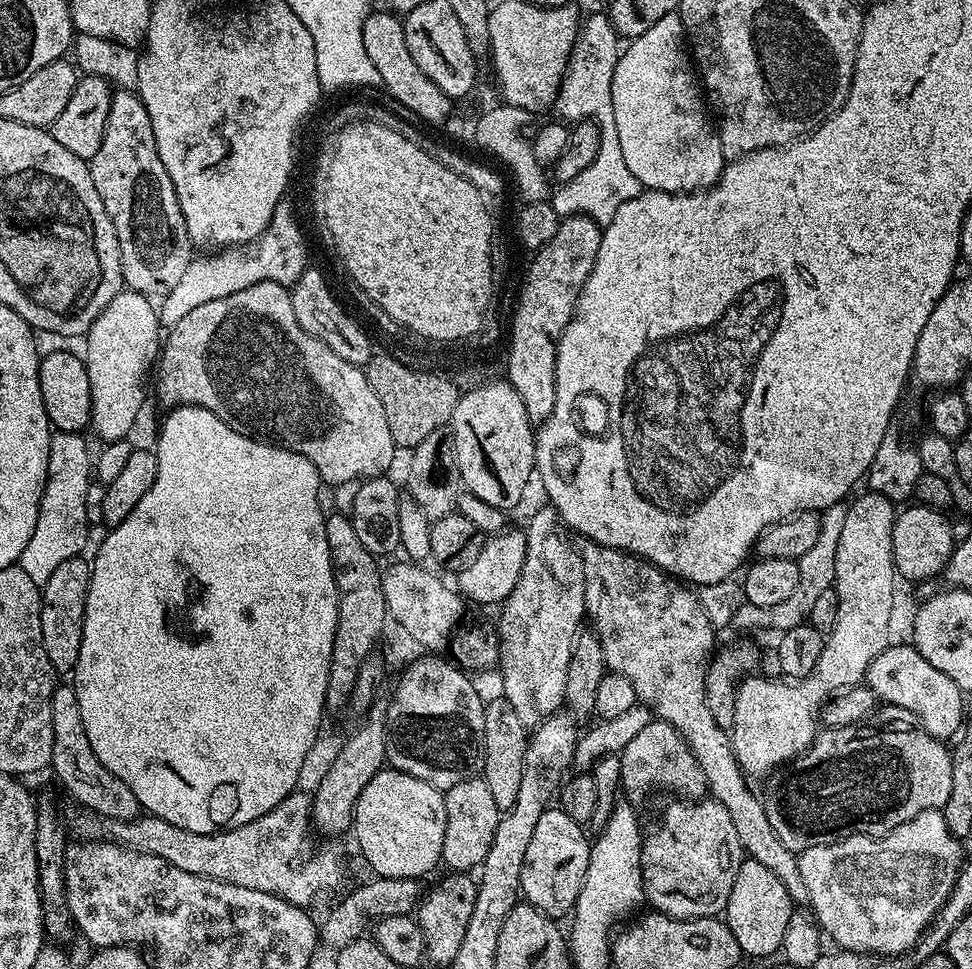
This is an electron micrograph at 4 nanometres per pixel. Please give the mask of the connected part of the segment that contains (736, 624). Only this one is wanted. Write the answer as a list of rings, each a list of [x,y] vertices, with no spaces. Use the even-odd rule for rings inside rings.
[[[843,503],[823,509],[818,539],[814,542],[813,547],[810,550],[806,550],[806,554],[797,561],[799,566],[798,587],[794,590],[794,593],[790,594],[786,601],[778,602],[775,606],[760,607],[754,603],[744,601],[738,606],[738,609],[734,611],[734,616],[732,616],[731,627],[733,629],[744,630],[762,626],[781,633],[807,621],[810,609],[815,605],[816,599],[819,599],[819,595],[823,591],[833,587],[836,581],[836,575],[834,574],[835,555],[837,554],[839,535],[842,534],[843,523],[845,522],[845,510],[846,506]]]

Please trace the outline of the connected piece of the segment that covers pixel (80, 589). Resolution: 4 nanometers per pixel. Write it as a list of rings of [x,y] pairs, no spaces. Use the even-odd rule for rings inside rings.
[[[83,555],[62,562],[42,587],[40,613],[42,614],[42,646],[46,646],[46,658],[57,674],[71,673],[78,662],[78,650],[82,650],[82,626],[86,614],[86,594],[90,590],[92,566]]]

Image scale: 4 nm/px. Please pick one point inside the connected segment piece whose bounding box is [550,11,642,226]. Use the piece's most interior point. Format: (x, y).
(584, 94)

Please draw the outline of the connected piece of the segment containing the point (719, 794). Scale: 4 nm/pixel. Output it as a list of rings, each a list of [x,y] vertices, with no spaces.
[[[584,540],[578,549],[582,568],[585,570],[586,616],[588,620],[592,619],[590,628],[596,633],[602,646],[607,671],[622,674],[622,678],[626,678],[626,682],[634,686],[637,701],[651,708],[655,719],[670,722],[670,726],[674,726],[678,734],[682,734],[702,768],[709,795],[722,802],[728,810],[745,855],[774,871],[790,894],[793,905],[809,905],[809,895],[803,884],[802,872],[798,869],[798,858],[795,853],[783,846],[774,834],[773,827],[766,818],[763,801],[757,795],[753,796],[748,786],[749,781],[737,764],[729,733],[718,726],[714,714],[710,713],[710,706],[706,706],[704,673],[714,627],[708,621],[706,611],[697,599],[697,593],[676,577],[651,564],[649,560],[643,560],[641,556],[631,556],[629,552],[617,548],[604,548],[600,544],[595,544],[593,540]]]

